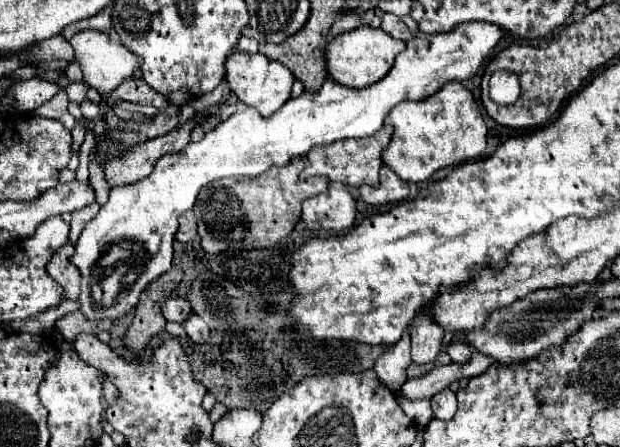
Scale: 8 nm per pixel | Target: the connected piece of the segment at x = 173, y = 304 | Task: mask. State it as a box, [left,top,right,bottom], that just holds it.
[163,297,189,323]

